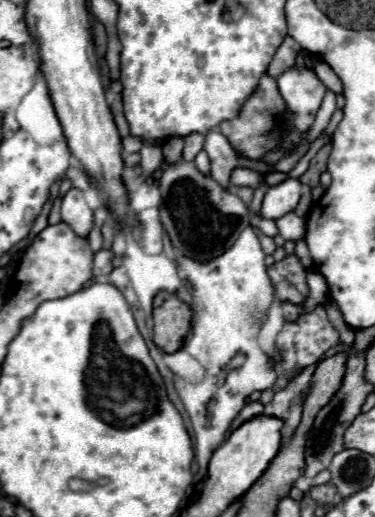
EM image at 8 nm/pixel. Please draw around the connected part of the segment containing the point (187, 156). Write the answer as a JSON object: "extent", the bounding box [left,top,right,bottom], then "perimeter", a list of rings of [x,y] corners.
{"extent":[182,133,205,161],"perimeter":[[[193,133],[184,137],[185,146],[182,152],[183,160],[190,161],[203,149],[205,136],[200,133]]]}

